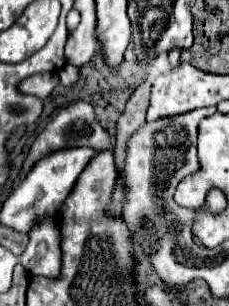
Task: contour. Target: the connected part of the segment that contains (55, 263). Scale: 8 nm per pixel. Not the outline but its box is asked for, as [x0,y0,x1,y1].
[19,218,61,278]

